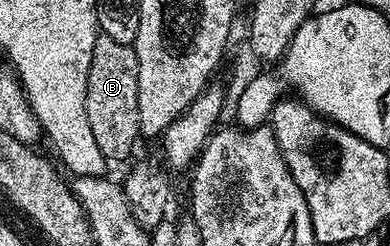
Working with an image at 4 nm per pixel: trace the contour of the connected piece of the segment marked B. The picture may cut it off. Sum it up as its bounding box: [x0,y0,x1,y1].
[86,35,140,161]

